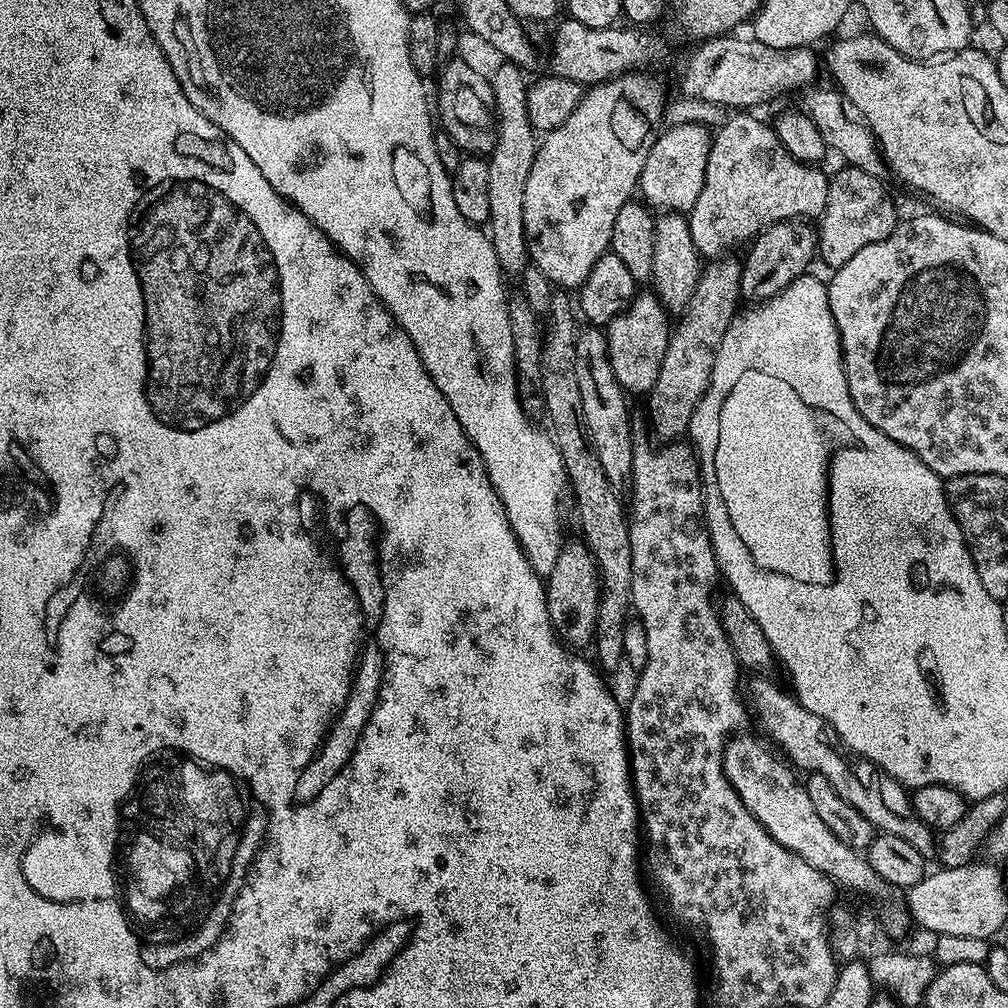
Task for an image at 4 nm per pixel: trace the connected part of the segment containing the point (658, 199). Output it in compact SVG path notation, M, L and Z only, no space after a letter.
M677 122L673 128L666 128L650 146L650 154L646 154L646 166L642 166L638 192L639 195L644 195L643 203L657 213L687 214L691 212L694 202L698 202L698 194L702 194L712 136L709 129L702 124Z

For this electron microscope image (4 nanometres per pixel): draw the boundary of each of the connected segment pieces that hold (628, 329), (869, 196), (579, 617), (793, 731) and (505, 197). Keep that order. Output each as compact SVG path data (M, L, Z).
M641 291L632 299L623 316L615 316L606 326L608 337L608 357L610 366L614 368L614 378L618 378L625 393L651 392L654 382L658 382L658 374L662 366L662 358L666 354L670 324L670 313L651 291Z
M841 167L841 172L832 172L828 182L824 215L818 220L818 260L828 270L841 268L862 246L870 242L882 242L897 226L896 204L888 193L881 177L861 168Z
M584 542L578 544L565 543L558 554L558 562L554 562L554 570L546 578L546 591L548 593L548 613L550 622L554 626L557 636L569 649L584 650L593 643L596 623L598 622L598 610L600 609L600 572L596 569L596 560L592 556L591 549Z
M764 674L753 675L751 679L748 692L746 684L746 696L754 713L755 723L757 720L764 727L765 734L781 748L779 751L786 757L789 765L795 766L801 773L804 771L804 774L822 774L822 778L826 778L826 782L834 786L837 794L846 798L846 802L850 802L850 806L854 806L854 810L858 810L862 818L869 820L880 832L906 838L906 842L910 842L910 846L914 846L914 850L918 850L918 854L926 858L937 855L937 833L927 828L913 814L909 789L899 784L890 774L881 772L863 756L846 754L839 734L825 720L818 718L818 714L810 714L810 710L799 704L791 691L783 692L774 681L768 680L772 678Z
M500 62L490 72L490 83L494 94L494 123L496 125L496 144L487 157L490 179L490 218L486 225L487 235L494 246L494 254L498 258L501 273L520 274L528 258L528 243L524 237L524 203L526 202L526 178L530 178L530 166L534 166L534 158L538 147L538 133L530 122L530 114L526 110L526 98L530 87L525 69L509 62Z

